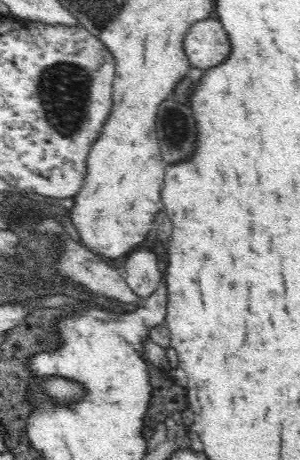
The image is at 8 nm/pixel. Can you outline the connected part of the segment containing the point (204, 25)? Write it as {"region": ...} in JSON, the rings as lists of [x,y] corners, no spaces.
{"region":[[[211,16],[191,23],[183,37],[183,50],[190,65],[204,72],[230,55],[231,44],[222,23]]]}

